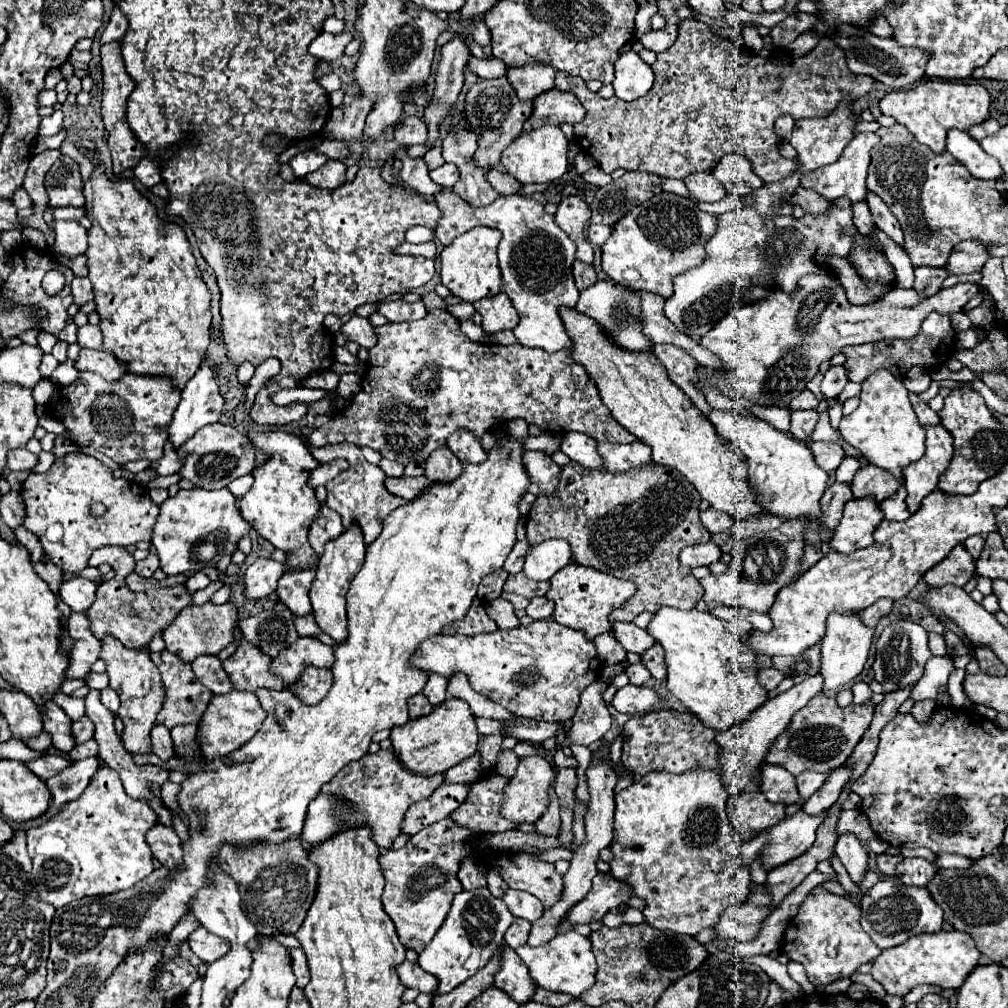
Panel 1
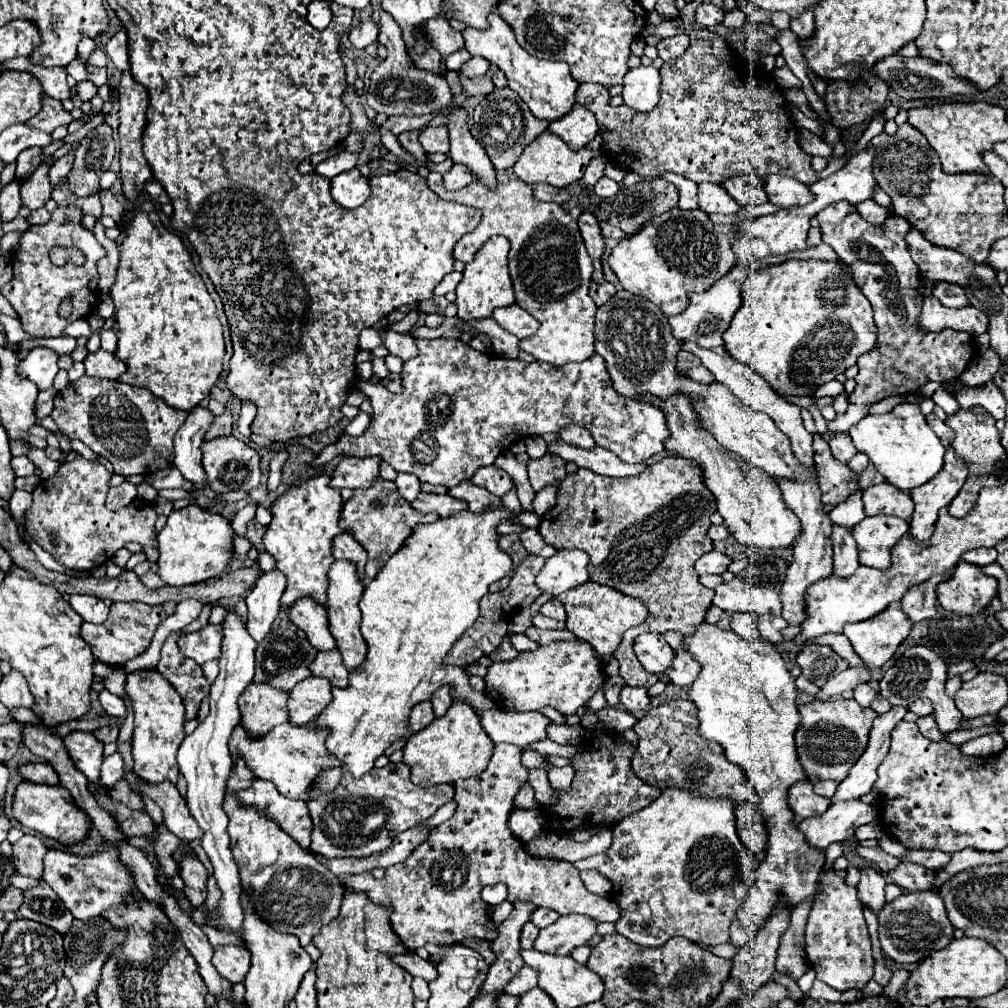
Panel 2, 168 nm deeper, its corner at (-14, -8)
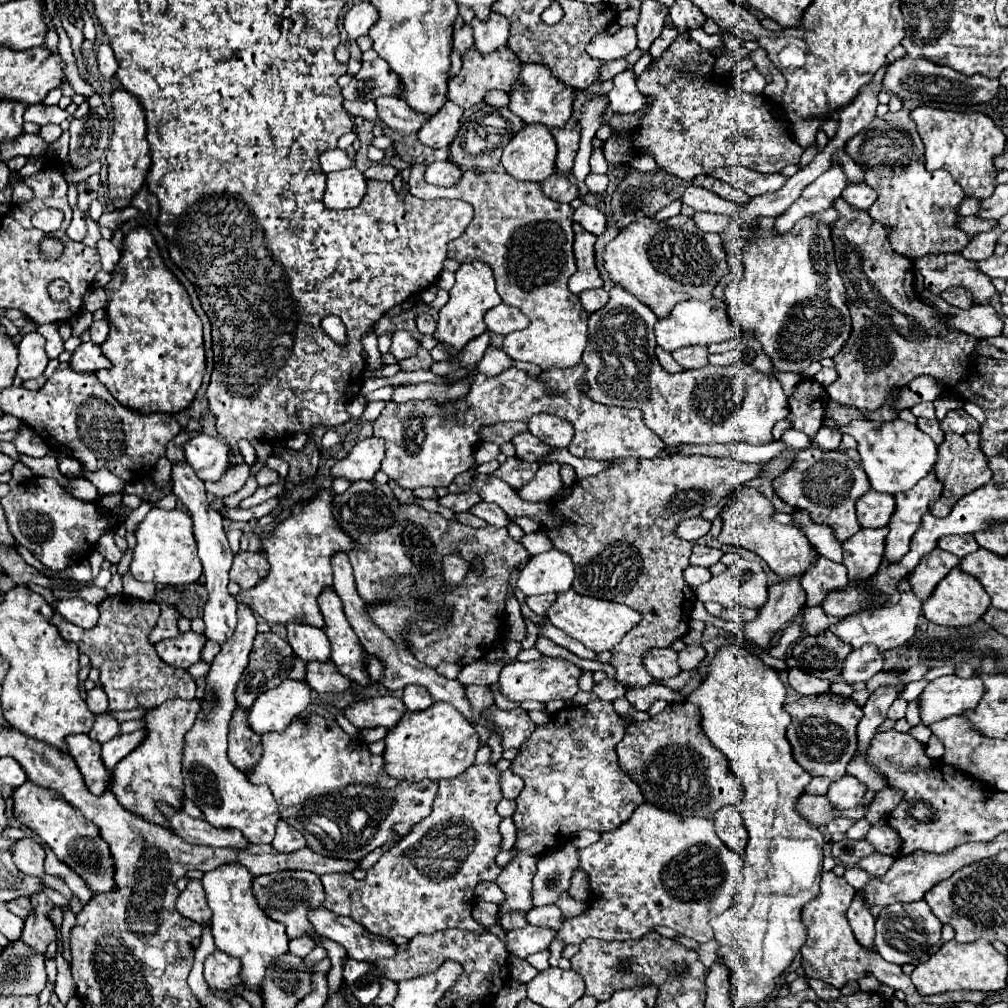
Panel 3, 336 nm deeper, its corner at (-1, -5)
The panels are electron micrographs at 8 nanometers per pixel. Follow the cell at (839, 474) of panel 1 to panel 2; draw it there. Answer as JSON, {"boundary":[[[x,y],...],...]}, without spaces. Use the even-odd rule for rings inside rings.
{"boundary":[[[857,491],[857,493],[851,495],[845,503],[841,503],[839,507],[835,507],[835,509],[831,511],[831,521],[833,521],[835,525],[847,527],[847,529],[853,529],[857,523],[861,523],[861,521],[865,519],[861,495],[863,495],[863,493]]]}

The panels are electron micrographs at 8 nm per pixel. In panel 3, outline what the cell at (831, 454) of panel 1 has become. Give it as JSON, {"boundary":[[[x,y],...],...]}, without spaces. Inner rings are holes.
{"boundary":[[[820,428],[812,440],[812,446],[820,448],[820,450],[838,450],[840,446],[840,432],[834,432],[830,428]]]}

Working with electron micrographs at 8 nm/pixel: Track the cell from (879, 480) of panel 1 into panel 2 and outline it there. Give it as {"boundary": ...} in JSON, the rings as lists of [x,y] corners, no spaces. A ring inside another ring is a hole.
{"boundary":[[[889,483],[871,485],[863,491],[863,509],[869,517],[895,515],[901,519],[911,519],[911,497]]]}

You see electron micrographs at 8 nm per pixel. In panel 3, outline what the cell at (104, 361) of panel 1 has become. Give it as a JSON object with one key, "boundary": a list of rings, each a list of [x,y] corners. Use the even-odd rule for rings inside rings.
{"boundary":[[[92,342],[80,344],[74,350],[70,364],[72,364],[72,368],[76,372],[96,372],[96,370],[102,370],[102,368],[110,368],[112,366],[112,362],[102,354],[100,346],[94,346]]]}

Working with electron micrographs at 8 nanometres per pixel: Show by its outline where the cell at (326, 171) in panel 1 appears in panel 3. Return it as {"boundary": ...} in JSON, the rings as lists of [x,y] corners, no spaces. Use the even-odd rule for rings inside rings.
{"boundary":[[[352,166],[340,172],[330,172],[326,180],[324,206],[332,210],[356,208],[366,194],[366,178]]]}

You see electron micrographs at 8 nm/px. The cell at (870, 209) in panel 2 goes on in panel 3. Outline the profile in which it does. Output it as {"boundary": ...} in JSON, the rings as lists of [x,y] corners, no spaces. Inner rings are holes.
{"boundary":[[[864,182],[860,184],[848,184],[846,192],[842,192],[842,198],[860,212],[866,212],[876,202],[876,192],[870,190]]]}

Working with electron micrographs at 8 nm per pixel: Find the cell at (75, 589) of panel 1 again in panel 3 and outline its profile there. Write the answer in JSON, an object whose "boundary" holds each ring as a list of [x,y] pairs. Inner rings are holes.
{"boundary":[[[78,596],[56,602],[56,612],[60,612],[68,622],[82,628],[92,628],[98,622],[98,608]]]}

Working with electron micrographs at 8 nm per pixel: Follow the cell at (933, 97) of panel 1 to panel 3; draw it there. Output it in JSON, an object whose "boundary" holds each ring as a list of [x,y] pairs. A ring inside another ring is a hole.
{"boundary":[[[920,106],[910,112],[918,134],[926,146],[926,168],[946,170],[958,180],[968,198],[988,198],[994,192],[992,158],[1004,150],[1006,138],[1000,128],[982,112],[954,112]]]}

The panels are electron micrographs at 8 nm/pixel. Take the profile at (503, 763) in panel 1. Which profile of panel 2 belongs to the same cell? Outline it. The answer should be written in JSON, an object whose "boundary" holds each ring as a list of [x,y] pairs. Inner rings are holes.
{"boundary":[[[525,783],[521,787],[521,791],[517,793],[515,797],[515,807],[517,809],[535,809],[537,807],[537,801],[535,801],[535,793],[533,793],[533,787],[529,783]]]}

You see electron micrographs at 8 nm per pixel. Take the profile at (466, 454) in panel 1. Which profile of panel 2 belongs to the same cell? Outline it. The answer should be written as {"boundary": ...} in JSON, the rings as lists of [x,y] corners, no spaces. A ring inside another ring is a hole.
{"boundary":[[[491,465],[491,467],[481,467],[479,471],[475,471],[475,475],[471,477],[471,483],[491,491],[497,497],[503,497],[507,491],[511,491],[515,487],[513,479],[499,467]]]}

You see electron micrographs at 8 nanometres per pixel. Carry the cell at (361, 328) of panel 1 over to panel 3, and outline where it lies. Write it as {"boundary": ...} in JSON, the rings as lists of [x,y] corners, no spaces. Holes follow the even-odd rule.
{"boundary":[[[394,332],[392,334],[392,346],[390,346],[390,354],[396,358],[396,360],[404,360],[404,358],[410,358],[414,356],[414,352],[418,350],[418,340],[414,340],[408,332]]]}

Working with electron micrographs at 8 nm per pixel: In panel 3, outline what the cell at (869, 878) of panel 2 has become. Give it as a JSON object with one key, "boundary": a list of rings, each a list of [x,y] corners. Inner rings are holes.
{"boundary":[[[858,890],[856,896],[852,898],[852,904],[848,908],[848,922],[854,930],[854,936],[868,948],[874,948],[872,946],[872,940],[874,940],[874,916],[870,914],[868,906],[866,906],[866,898],[862,896],[864,892]]]}

